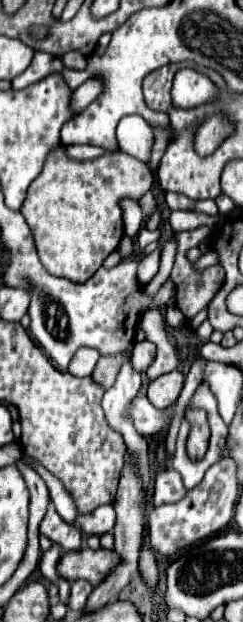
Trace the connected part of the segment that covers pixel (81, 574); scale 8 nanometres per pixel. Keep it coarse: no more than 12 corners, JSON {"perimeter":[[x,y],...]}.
{"perimeter":[[114,550],[64,552],[56,564],[68,582],[96,586],[116,564]]}

